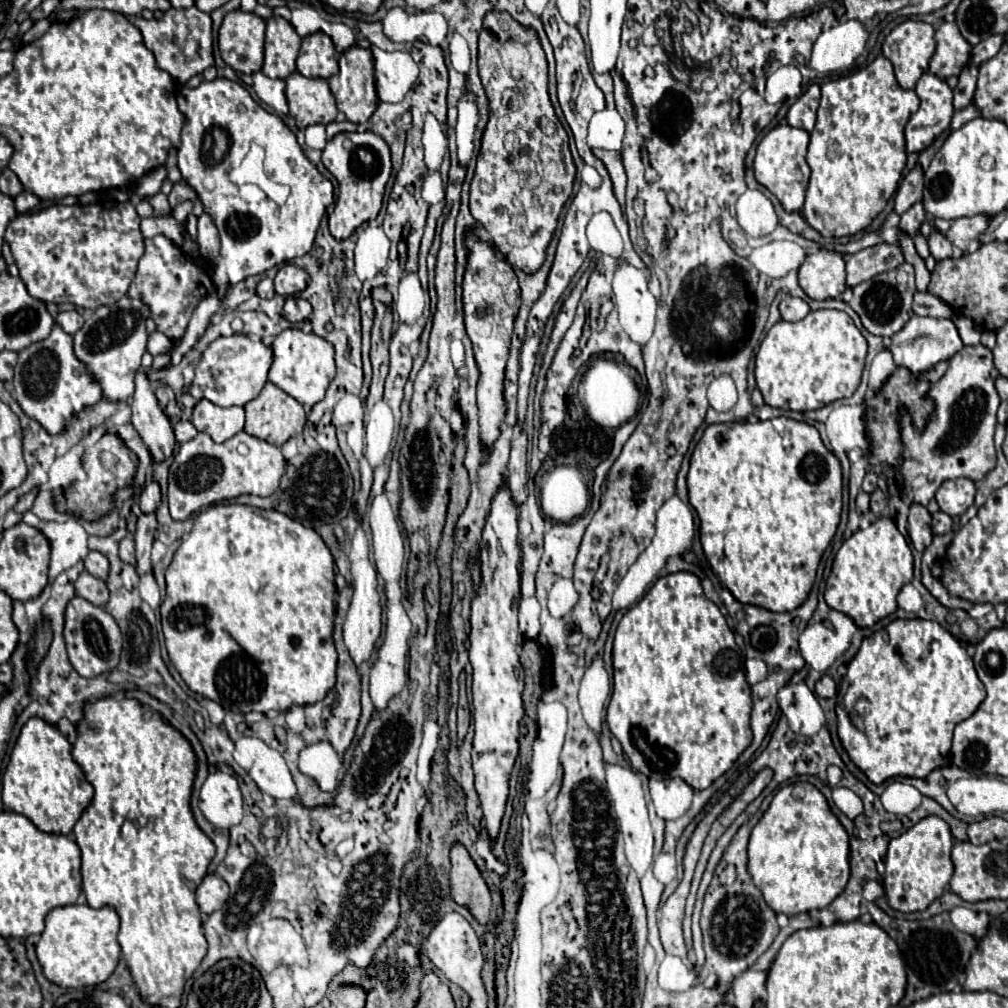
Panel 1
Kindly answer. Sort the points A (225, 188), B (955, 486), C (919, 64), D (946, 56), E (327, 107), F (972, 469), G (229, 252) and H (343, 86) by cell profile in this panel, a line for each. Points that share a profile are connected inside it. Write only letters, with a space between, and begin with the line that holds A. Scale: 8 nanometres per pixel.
A G
B
C
D
E
F
H

